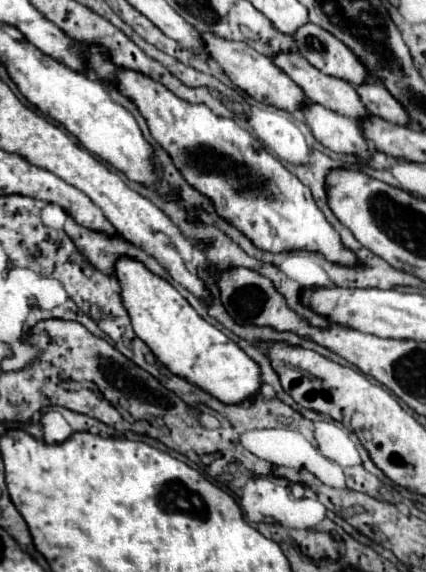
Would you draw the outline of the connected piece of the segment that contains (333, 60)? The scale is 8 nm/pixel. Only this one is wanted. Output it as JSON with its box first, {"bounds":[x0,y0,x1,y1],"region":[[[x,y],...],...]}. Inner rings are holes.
{"bounds":[295,25,369,85],"region":[[[303,25],[295,33],[295,41],[299,53],[325,75],[345,79],[353,85],[363,85],[369,81],[369,73],[365,73],[365,65],[357,61],[357,55],[343,41],[337,41],[337,37],[319,25]]]}

